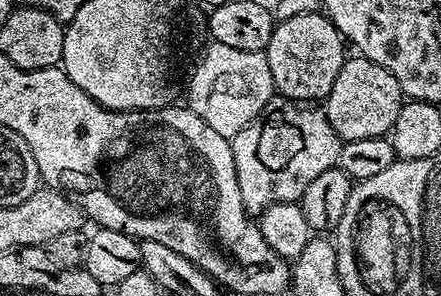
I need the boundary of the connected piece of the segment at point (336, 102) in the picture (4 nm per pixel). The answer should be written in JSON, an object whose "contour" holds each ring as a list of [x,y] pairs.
{"contour":[[[362,57],[354,58],[344,58],[341,73],[337,73],[337,81],[333,81],[333,89],[325,100],[329,125],[333,125],[343,143],[387,135],[405,102],[401,85],[397,85],[397,77],[389,69],[381,69],[381,65],[373,65],[373,61]]]}

